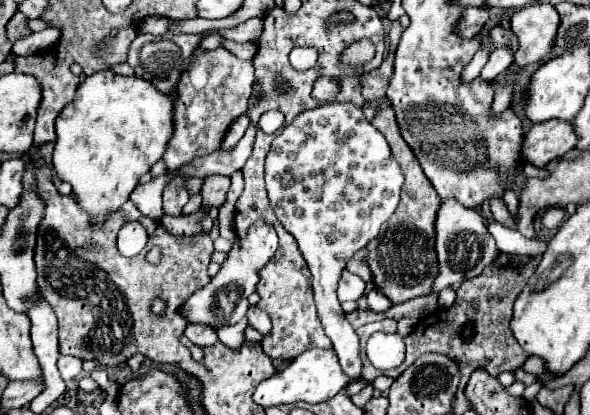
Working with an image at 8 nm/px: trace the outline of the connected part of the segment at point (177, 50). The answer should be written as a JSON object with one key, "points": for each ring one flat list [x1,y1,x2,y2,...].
{"points":[[138,35,130,49,128,49,128,65,134,69,134,73,146,81,150,81,158,91,172,95,172,89,176,87,180,73,182,73,182,63,192,55,192,49,196,49,202,41,202,35]]}

